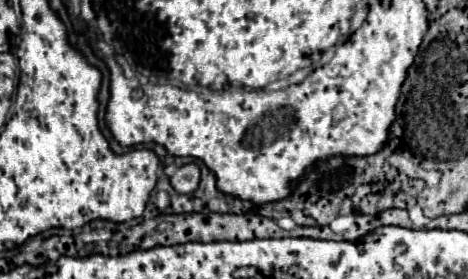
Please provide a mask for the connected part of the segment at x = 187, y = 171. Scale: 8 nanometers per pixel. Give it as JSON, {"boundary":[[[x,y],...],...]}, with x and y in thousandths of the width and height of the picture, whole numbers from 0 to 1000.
{"boundary":[[[406,584],[406,591],[389,591],[363,642],[368,670],[380,692],[415,692],[423,677],[427,656],[427,599]]]}

